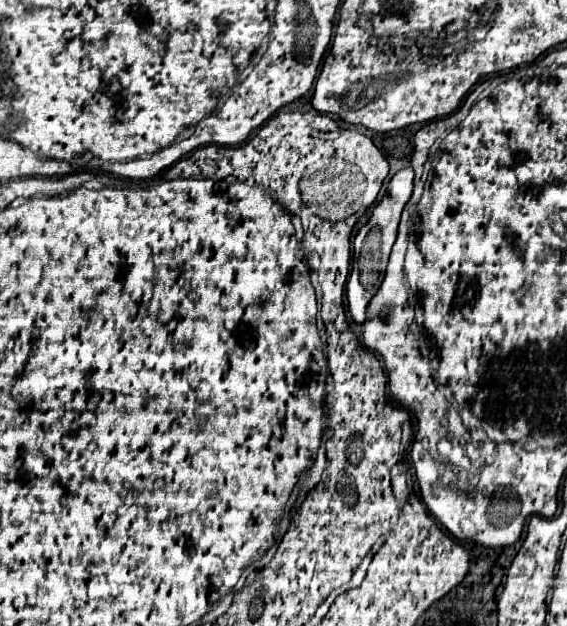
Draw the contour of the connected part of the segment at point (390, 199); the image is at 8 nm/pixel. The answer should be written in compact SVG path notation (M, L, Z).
M403 168L391 178L385 196L373 208L369 220L365 222L365 226L361 226L361 230L357 232L357 236L353 240L353 262L351 262L351 272L347 278L347 304L349 304L351 316L357 324L367 320L367 302L377 292L377 288L385 276L391 246L397 238L399 218L401 218L405 204L411 198L411 192L413 192L413 168Z

